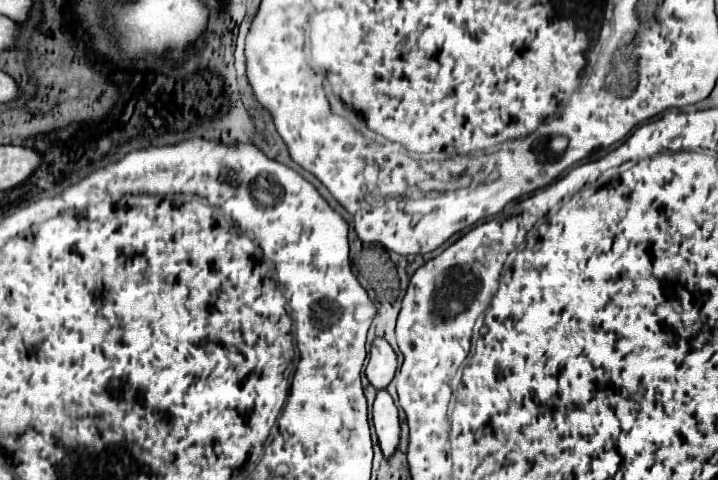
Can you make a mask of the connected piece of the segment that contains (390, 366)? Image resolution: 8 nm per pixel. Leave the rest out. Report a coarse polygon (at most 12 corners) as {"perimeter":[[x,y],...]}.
{"perimeter":[[385,339],[371,345],[367,369],[377,391],[387,389],[397,355]]}

